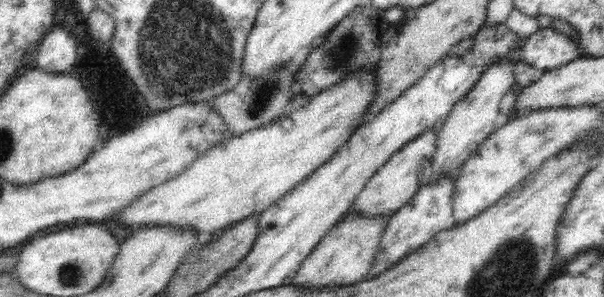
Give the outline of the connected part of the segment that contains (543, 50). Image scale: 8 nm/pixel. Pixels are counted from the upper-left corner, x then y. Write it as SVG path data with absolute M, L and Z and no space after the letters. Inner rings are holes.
M552 27L540 28L524 38L522 45L523 61L542 72L554 70L580 57L576 43Z

